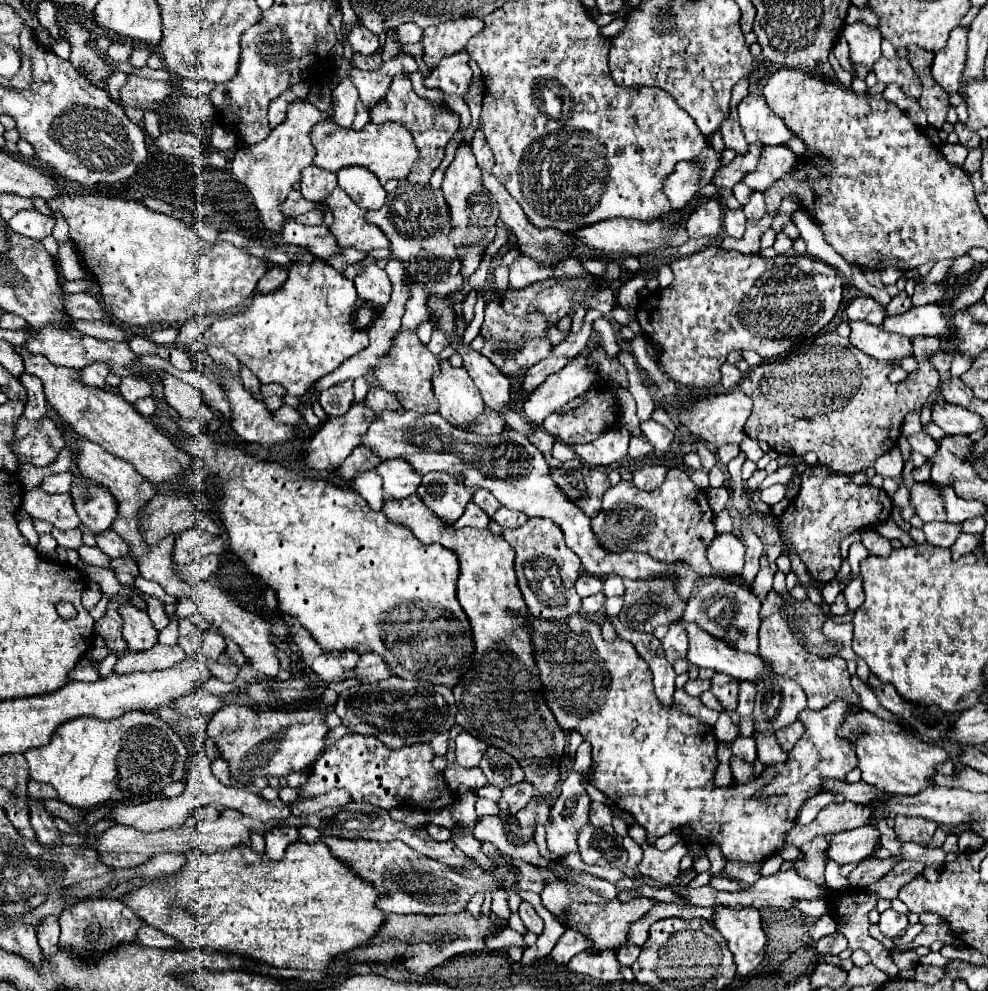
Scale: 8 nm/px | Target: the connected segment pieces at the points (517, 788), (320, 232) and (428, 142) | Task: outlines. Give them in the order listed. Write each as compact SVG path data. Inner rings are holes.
M522 781L518 785L508 785L502 789L502 793L504 793L504 799L510 807L510 815L516 815L536 795L534 787L528 781Z
M288 217L286 225L282 225L280 233L288 245L300 245L320 259L326 259L340 249L332 241L334 237L326 225L316 225L316 227L300 225L300 223L296 223L296 219Z
M396 75L386 97L380 103L376 103L370 109L370 113L390 113L390 117L394 117L396 123L404 125L412 133L418 153L420 153L418 161L424 161L424 163L418 163L418 173L422 173L422 177L426 177L426 173L432 173L440 165L440 161L444 159L444 147L454 137L454 133L458 131L458 123L460 123L460 117L456 117L456 113L450 113L446 109L436 111L430 101L420 99L414 93L408 75Z

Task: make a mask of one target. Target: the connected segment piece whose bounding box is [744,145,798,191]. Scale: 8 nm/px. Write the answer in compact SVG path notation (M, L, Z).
M768 147L762 153L762 159L758 163L758 169L754 173L748 173L744 177L744 183L752 191L766 191L774 181L784 177L786 173L792 173L798 165L798 157L788 147Z

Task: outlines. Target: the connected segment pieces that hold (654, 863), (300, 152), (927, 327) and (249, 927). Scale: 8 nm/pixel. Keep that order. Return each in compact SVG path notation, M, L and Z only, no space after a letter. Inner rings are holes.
M678 843L668 851L658 851L654 845L642 845L642 849L644 859L638 865L640 875L666 885L680 881L680 859L686 855L684 843Z
M296 99L296 101L292 101L288 105L286 119L280 125L276 125L264 141L256 143L252 147L240 147L234 153L232 173L252 193L254 203L256 203L256 207L260 211L260 219L262 219L266 229L278 231L282 221L286 219L286 215L280 211L280 203L286 199L286 195L292 189L292 185L296 181L300 181L302 169L312 165L316 149L310 143L310 131L318 121L322 121L327 117L328 114L320 113L310 101Z
M930 303L924 307L912 307L902 315L884 317L882 329L910 337L910 339L916 335L948 339L952 333L952 323L946 311L942 313L942 307L938 307L936 303Z
M296 841L286 849L282 861L258 855L250 845L212 855L194 849L188 853L188 863L182 867L178 877L172 875L162 885L144 885L132 891L126 897L126 905L130 905L144 923L172 935L190 949L210 947L234 955L246 955L248 959L274 967L326 971L336 957L368 947L378 935L386 921L386 913L376 905L378 897L374 885L362 881L350 865L338 861L338 857L326 849L326 843Z

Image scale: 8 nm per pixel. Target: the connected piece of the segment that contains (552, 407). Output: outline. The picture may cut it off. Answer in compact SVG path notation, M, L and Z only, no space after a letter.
M580 353L570 359L568 365L548 377L524 403L522 415L534 427L540 427L546 415L562 409L568 401L576 399L580 393L588 391L596 383L596 375L588 369L588 353Z

